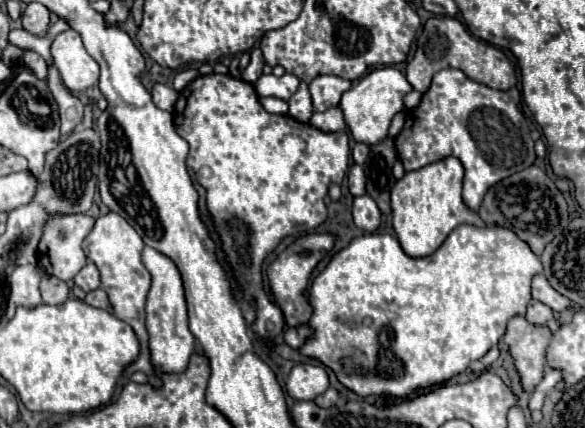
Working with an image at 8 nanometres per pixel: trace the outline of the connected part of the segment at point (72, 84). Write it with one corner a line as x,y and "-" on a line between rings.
66,30
54,38
52,60
62,76
64,86
72,94
88,90
98,82
100,66
86,52
80,34
74,30

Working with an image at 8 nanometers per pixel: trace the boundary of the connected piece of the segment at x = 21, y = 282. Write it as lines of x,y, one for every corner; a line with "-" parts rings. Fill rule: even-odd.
18,266
12,272
8,306
6,306
6,314
4,314
6,320
10,320
14,316
18,306
34,308
34,306
42,304
40,290
38,290
40,276
42,276
42,272
38,270
38,266

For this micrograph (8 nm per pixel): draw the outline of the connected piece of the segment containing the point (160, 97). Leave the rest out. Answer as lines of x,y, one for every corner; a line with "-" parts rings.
156,84
156,86
152,88
152,98
154,98
154,104
156,104
160,110
174,112
174,104
176,104
178,92
176,92
174,88
164,86
164,84

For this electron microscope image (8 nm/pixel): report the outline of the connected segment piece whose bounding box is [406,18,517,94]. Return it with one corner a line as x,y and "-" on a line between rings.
430,18
418,38
416,54
406,66
406,80
414,90
424,94
430,86
432,76
444,68
462,70
474,82
480,82
494,90
510,90
517,82
514,64
500,48
496,50
488,42
474,40
474,36
456,18

